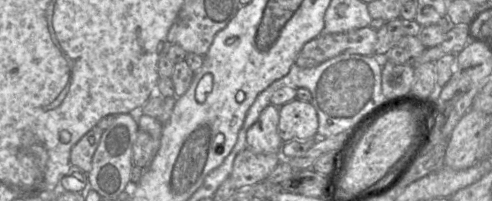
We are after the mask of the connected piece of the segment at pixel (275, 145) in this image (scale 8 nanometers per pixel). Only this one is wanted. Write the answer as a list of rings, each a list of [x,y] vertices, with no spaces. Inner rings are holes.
[[[271,103],[247,131],[247,147],[255,153],[280,153],[283,141],[278,132],[279,107]]]

